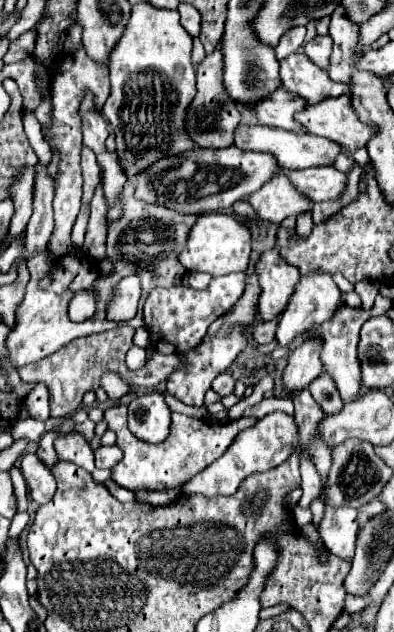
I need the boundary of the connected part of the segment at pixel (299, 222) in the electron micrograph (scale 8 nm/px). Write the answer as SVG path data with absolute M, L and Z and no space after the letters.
M300 213L300 217L296 217L296 233L300 237L308 235L308 231L312 229L312 213Z

